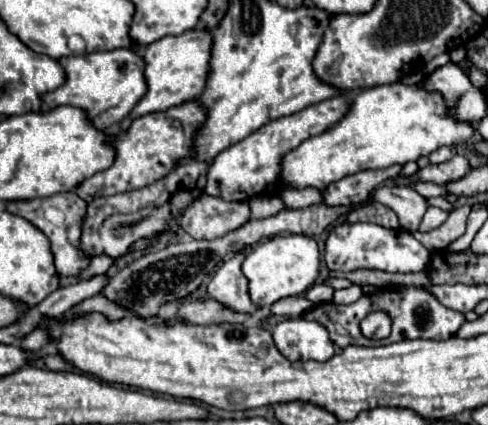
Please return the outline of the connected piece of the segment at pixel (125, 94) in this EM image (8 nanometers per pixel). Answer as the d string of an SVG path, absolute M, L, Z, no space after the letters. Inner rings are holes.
M131 49L95 51L89 55L71 55L59 61L67 71L67 81L59 89L43 95L45 105L51 109L59 105L81 107L89 113L89 119L97 129L109 129L121 123L147 93L145 61Z

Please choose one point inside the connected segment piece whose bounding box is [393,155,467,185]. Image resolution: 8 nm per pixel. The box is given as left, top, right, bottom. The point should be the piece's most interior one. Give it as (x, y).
(455, 168)

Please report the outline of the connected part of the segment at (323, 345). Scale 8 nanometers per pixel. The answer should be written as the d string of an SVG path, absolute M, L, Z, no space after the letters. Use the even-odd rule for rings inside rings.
M289 319L273 329L273 339L283 357L289 361L327 361L335 355L327 329L317 321Z

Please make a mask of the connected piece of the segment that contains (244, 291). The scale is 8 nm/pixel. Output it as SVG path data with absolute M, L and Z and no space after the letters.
M245 247L239 253L235 253L209 281L207 291L209 297L213 297L215 301L223 303L225 307L233 309L233 311L243 311L243 313L251 313L257 309L257 305L251 301L249 297L249 281L241 271L241 263L245 259L245 255L251 251L253 247Z

